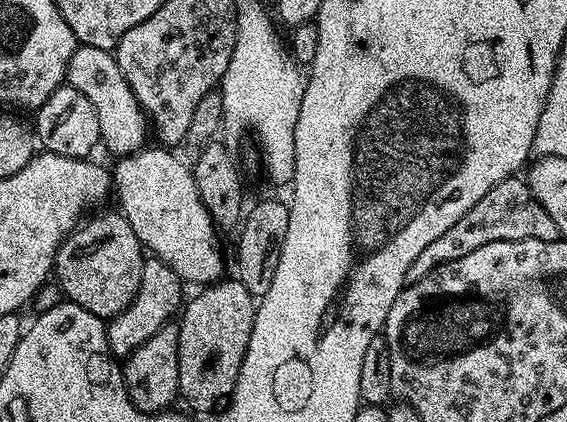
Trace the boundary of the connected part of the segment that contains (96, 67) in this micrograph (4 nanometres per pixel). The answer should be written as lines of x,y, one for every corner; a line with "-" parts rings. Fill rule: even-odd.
77,44
68,64
66,81
78,91
82,91
86,99
90,99
94,115
98,115
98,131
103,148
116,153
117,158
139,153
145,148
147,141
144,140
150,137
150,122
144,116
144,109
126,83
122,71
116,66
115,56
109,50

